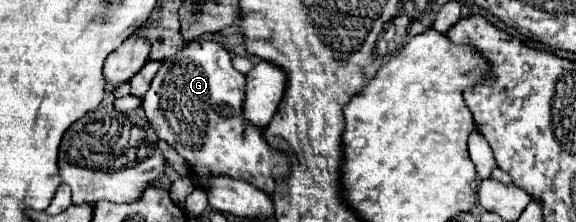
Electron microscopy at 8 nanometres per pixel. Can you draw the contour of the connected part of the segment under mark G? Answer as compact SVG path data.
M201 41L185 45L175 59L167 59L159 73L155 75L149 91L143 99L143 109L147 115L149 125L157 133L159 139L169 143L187 163L193 179L207 183L211 177L227 175L231 179L241 179L257 189L265 191L267 195L273 193L269 189L269 179L285 177L291 173L291 159L285 151L273 149L265 141L265 129L255 127L243 115L243 95L245 95L245 75L233 69L229 51L219 45L217 41Z

